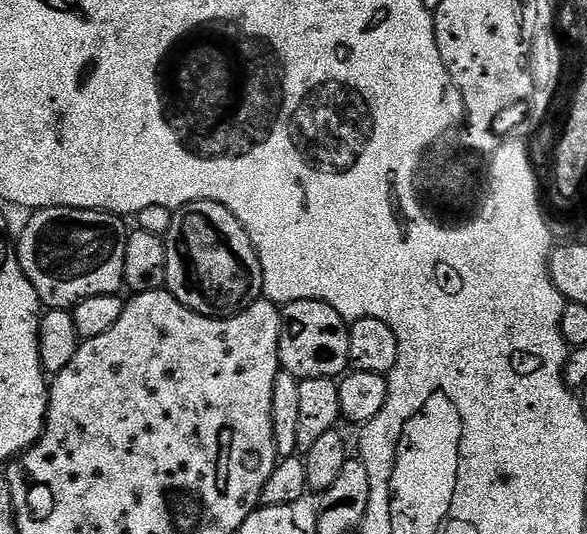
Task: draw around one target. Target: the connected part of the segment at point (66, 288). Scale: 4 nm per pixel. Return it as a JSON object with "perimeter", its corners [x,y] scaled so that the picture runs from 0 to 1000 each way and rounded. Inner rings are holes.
{"perimeter":[[[70,390],[49,404],[55,406],[31,455],[31,478],[44,521],[51,521],[58,543],[65,543],[70,571],[121,581],[147,558],[194,554],[213,537],[215,453],[221,427],[204,414],[210,410],[203,403],[138,390]]]}

